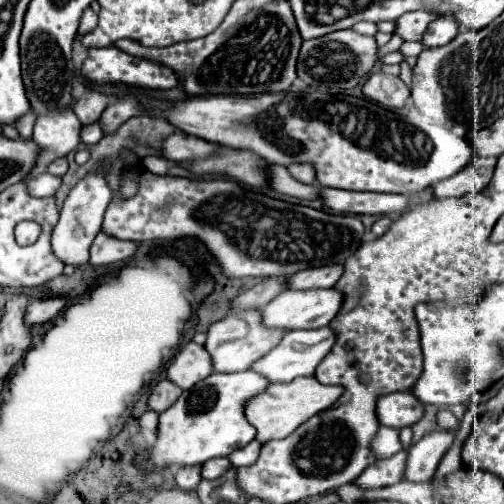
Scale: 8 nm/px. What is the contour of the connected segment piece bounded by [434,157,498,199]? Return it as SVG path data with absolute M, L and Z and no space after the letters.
M476 157L468 169L462 169L454 177L448 177L440 183L434 185L434 197L444 199L444 197L462 197L470 193L482 191L494 173L498 157Z

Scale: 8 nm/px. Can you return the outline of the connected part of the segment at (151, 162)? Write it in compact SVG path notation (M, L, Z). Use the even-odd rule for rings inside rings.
M146 157L144 159L144 167L150 171L150 173L156 173L156 175L166 175L166 161L162 157Z

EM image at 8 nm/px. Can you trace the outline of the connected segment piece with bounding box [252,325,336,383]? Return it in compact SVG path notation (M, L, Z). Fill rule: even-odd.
M326 325L326 327L320 327L320 329L306 329L306 331L290 331L282 341L280 345L276 345L266 357L262 357L260 361L256 361L252 365L252 369L264 377L270 379L270 383L288 383L296 377L308 377L308 375L314 375L314 369L316 365L330 353L332 345L336 341L336 335L334 331Z

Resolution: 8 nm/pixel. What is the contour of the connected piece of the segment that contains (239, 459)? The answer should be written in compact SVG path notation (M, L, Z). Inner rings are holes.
M250 441L246 447L242 447L242 449L234 451L228 459L230 459L230 463L232 463L236 468L252 465L252 463L258 459L260 447L262 447L262 445L260 445L258 441Z

